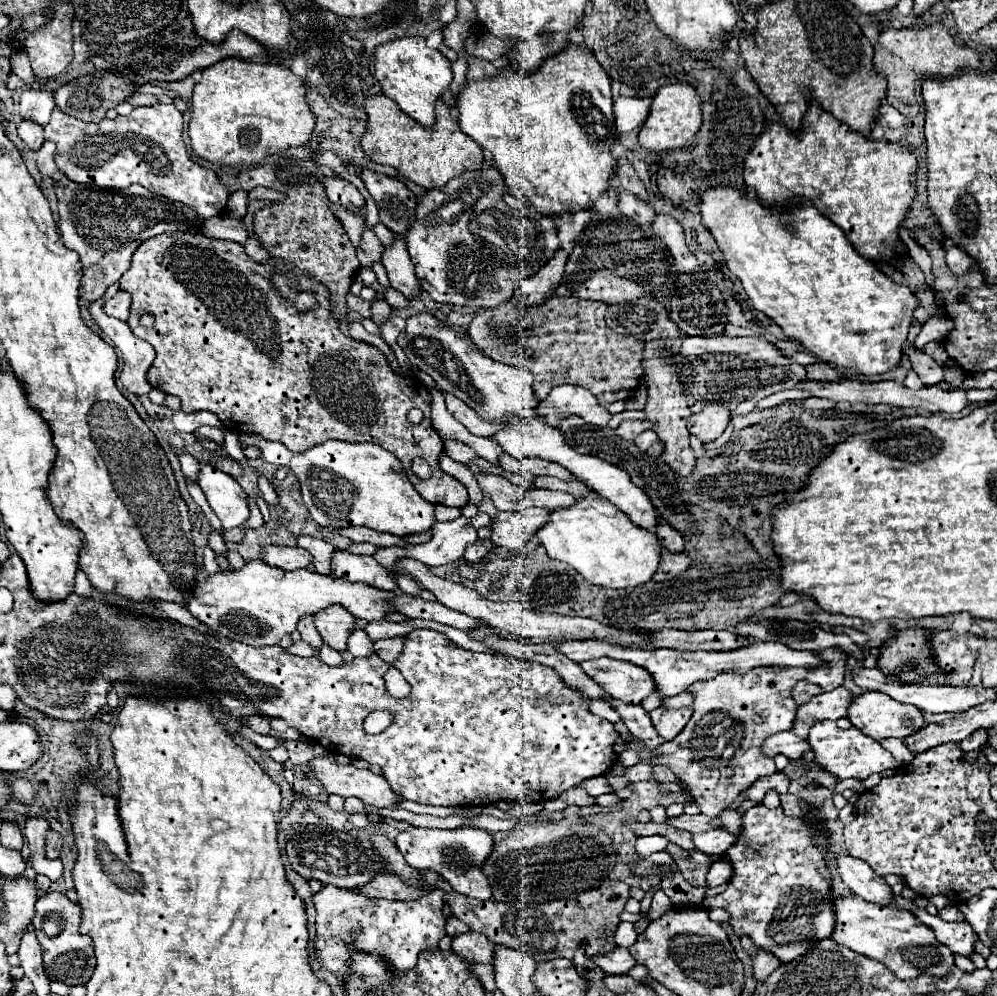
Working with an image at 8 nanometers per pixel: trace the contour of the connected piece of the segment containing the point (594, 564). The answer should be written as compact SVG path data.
M595 493L575 499L575 505L571 507L553 509L549 521L537 531L537 537L551 559L569 563L589 583L611 589L621 589L627 585L635 587L649 581L661 559L657 537L641 527L635 527L623 511L609 501L595 497Z

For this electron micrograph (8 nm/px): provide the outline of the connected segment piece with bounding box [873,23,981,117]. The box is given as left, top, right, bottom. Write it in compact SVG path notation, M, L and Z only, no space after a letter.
M933 23L923 29L895 29L893 25L883 25L873 49L873 65L887 79L887 101L905 117L915 117L919 113L919 103L915 99L915 79L951 77L953 71L963 65L973 69L981 65L979 55L965 45L957 45L943 23Z

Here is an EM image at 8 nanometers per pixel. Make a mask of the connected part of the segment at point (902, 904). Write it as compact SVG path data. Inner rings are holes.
M901 895L893 897L893 905L899 907L899 909L915 913L915 917L919 917L923 925L929 925L929 929L933 929L937 941L947 945L953 953L961 953L965 957L969 957L973 953L973 945L977 941L977 935L975 935L975 931L971 929L971 925L967 921L947 923L947 921L939 919L937 915L929 915L925 909L917 907L913 901L909 901Z

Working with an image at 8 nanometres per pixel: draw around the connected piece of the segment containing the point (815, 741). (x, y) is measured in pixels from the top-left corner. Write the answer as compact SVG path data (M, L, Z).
M819 721L817 725L813 725L809 729L809 743L815 751L815 763L839 779L847 779L847 777L867 779L873 773L881 773L885 769L897 769L899 767L895 757L889 751L885 751L879 745L879 741L863 735L855 727L843 731L833 721Z

